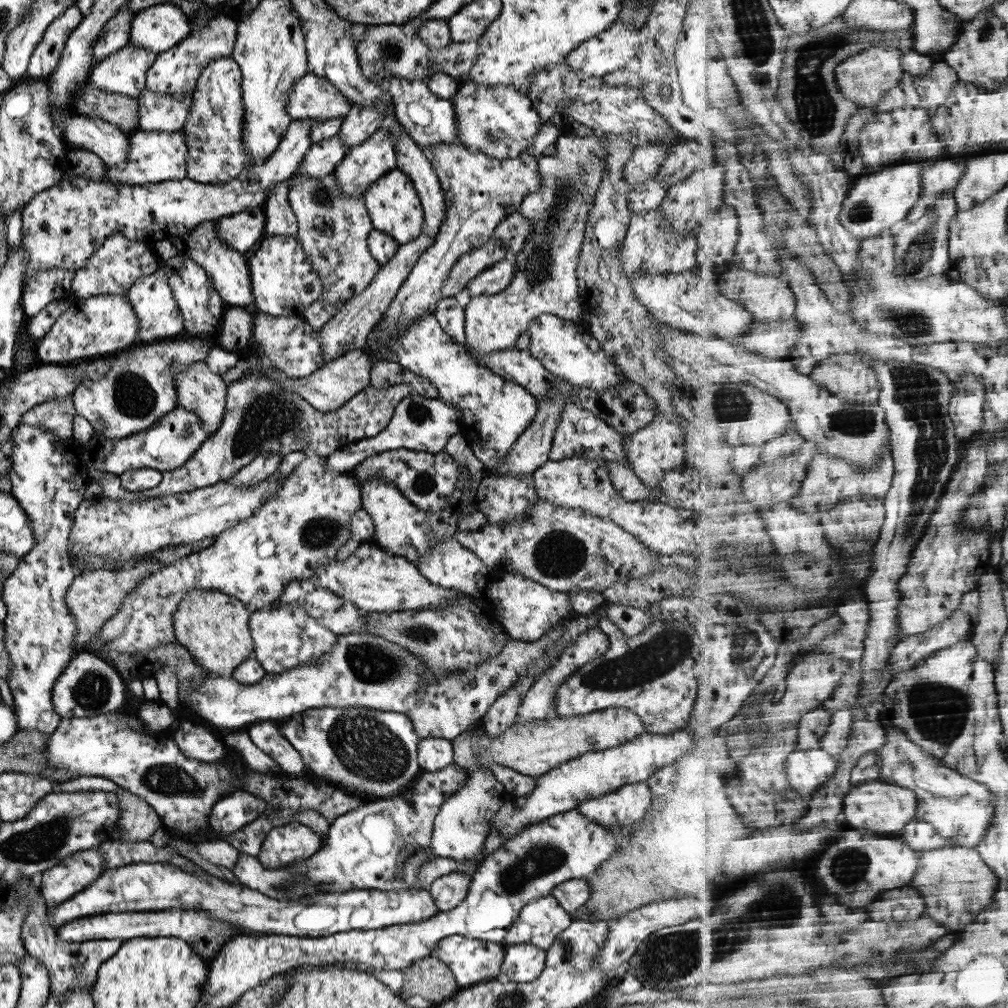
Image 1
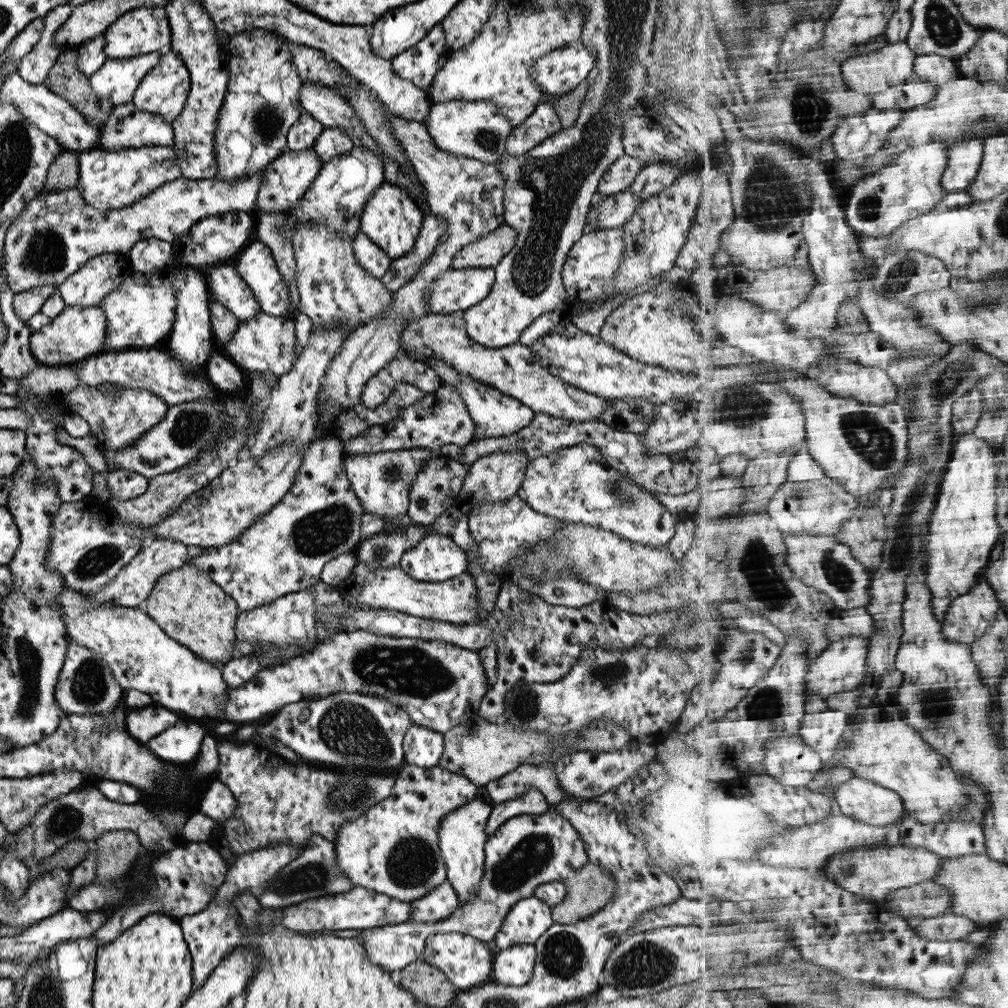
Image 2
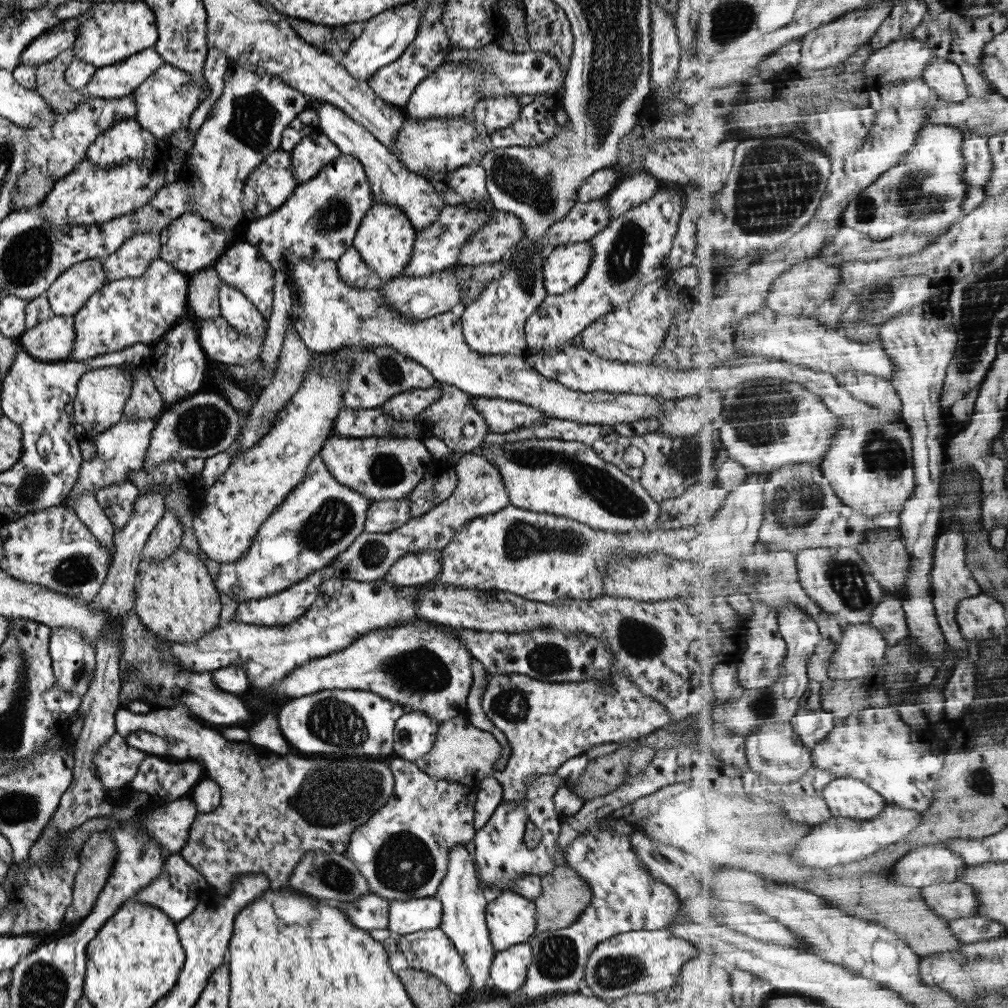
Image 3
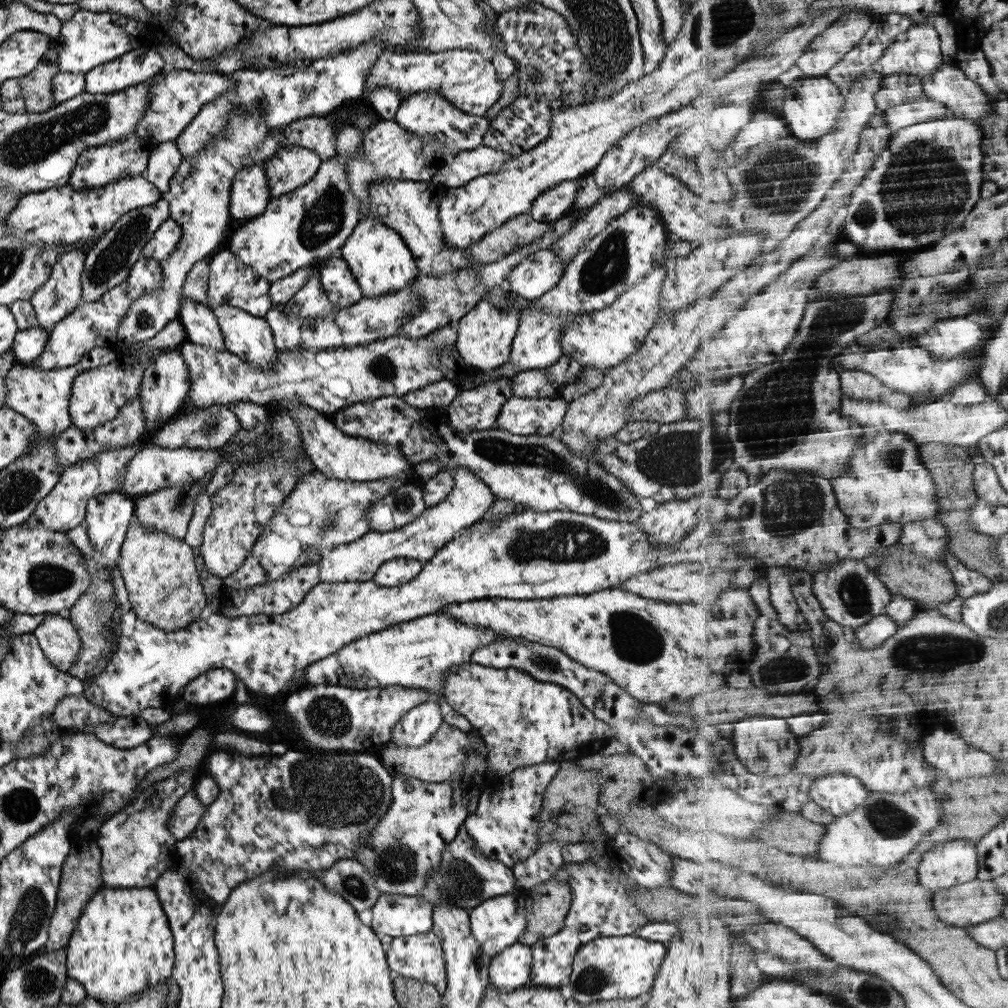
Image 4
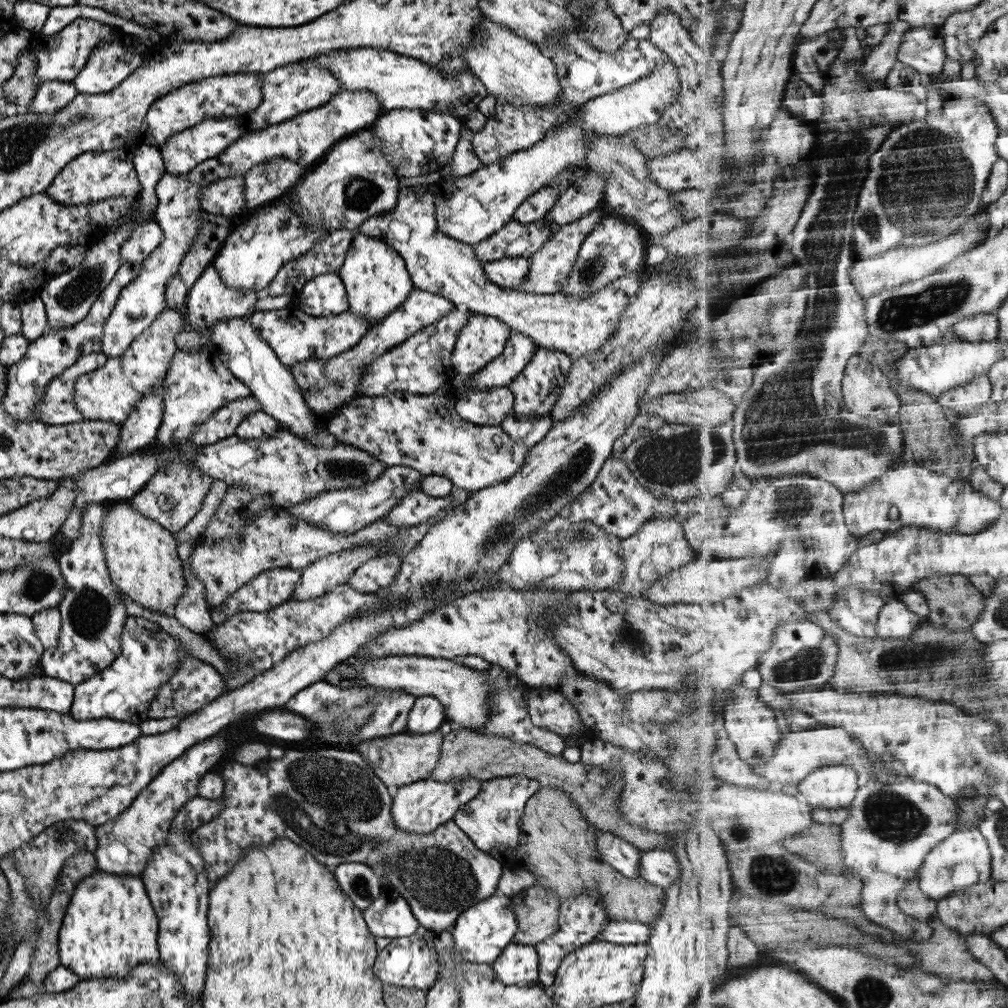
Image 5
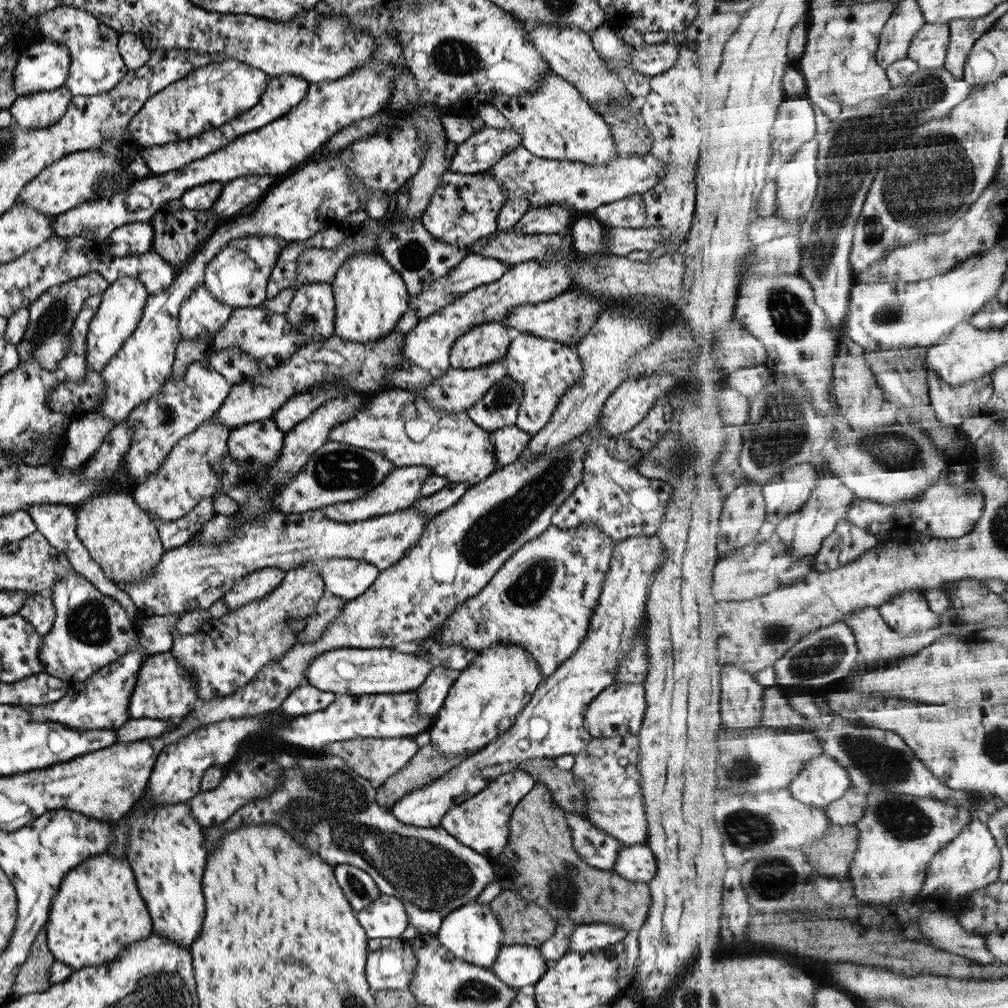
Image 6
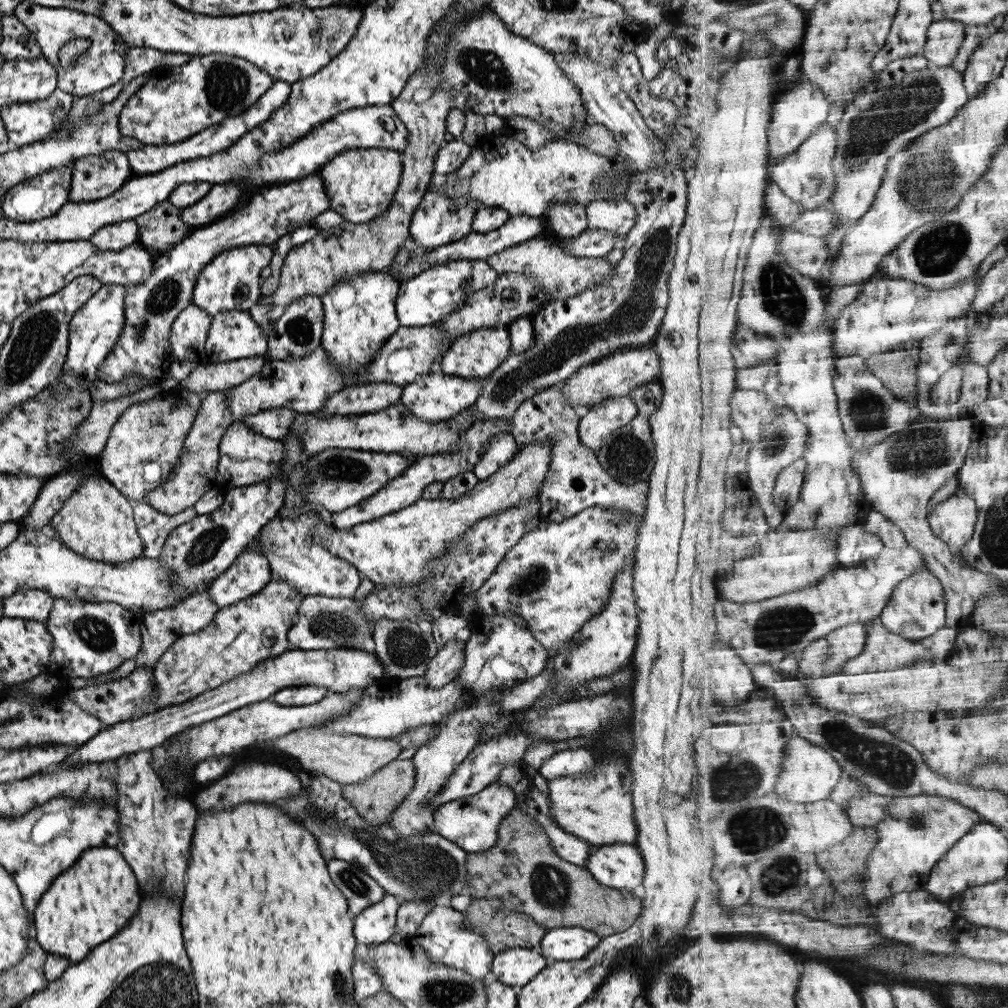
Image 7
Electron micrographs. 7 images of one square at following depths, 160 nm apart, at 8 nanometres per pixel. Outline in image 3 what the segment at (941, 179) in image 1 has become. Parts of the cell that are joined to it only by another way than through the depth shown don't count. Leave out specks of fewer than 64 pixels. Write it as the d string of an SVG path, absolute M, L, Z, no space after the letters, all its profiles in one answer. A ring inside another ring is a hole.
M973 134L963 141L964 165L966 166L964 175L968 185L986 186L992 181L994 158L989 148L990 137Z

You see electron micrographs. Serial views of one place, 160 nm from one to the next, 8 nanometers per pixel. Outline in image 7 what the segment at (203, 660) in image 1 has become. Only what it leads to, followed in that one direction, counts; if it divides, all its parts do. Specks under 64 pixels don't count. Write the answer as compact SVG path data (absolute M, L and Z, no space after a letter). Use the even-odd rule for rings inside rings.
M87 476L73 492L63 501L61 508L50 518L50 525L54 528L58 540L69 550L84 556L86 559L96 560L100 563L129 562L142 556L142 538L138 537L135 523L133 522L133 504L115 487L98 476Z

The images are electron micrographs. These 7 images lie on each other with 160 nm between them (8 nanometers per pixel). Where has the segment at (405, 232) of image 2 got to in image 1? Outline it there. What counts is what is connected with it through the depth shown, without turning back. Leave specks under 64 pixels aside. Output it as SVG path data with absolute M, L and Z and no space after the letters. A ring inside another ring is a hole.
M393 167L372 182L365 189L362 199L372 228L384 232L397 244L405 244L421 234L424 216L419 197L415 194L411 181L398 168Z

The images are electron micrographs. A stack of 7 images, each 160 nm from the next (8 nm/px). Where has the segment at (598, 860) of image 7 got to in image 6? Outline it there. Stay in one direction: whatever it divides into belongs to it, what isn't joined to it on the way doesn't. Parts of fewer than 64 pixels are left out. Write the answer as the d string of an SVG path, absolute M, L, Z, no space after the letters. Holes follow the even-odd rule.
M646 844L627 845L617 852L612 870L625 880L648 883L656 871L655 859Z

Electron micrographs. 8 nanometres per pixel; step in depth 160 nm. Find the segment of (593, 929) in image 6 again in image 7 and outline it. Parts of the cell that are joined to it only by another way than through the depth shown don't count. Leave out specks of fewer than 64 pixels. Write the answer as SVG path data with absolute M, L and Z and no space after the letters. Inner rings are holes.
M579 926L552 928L542 934L537 949L548 963L578 960L600 940L596 934Z

